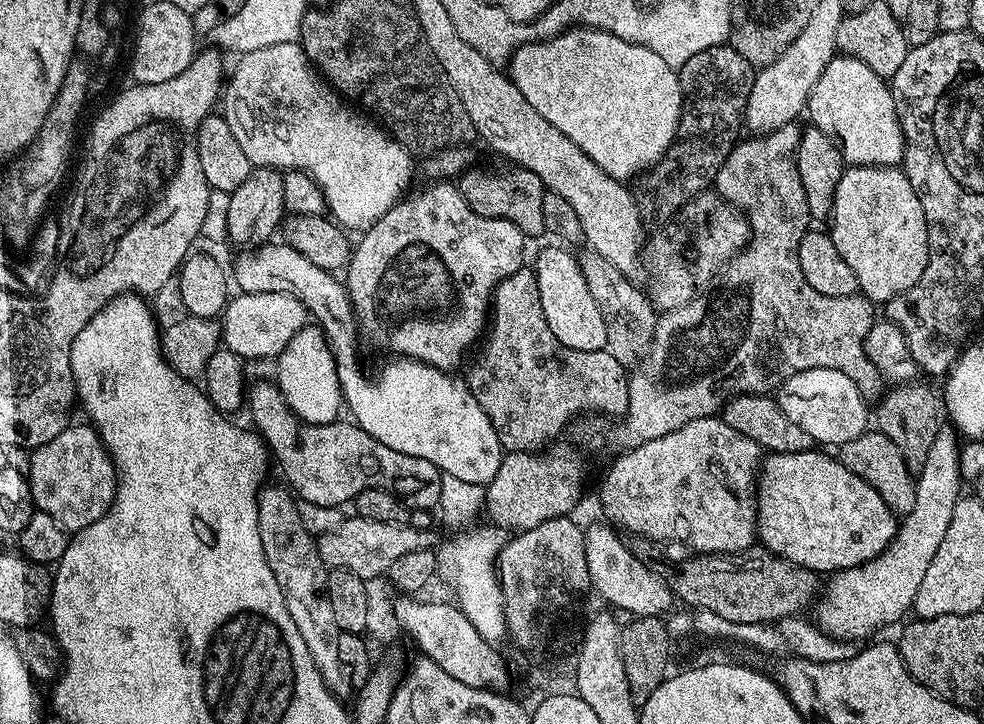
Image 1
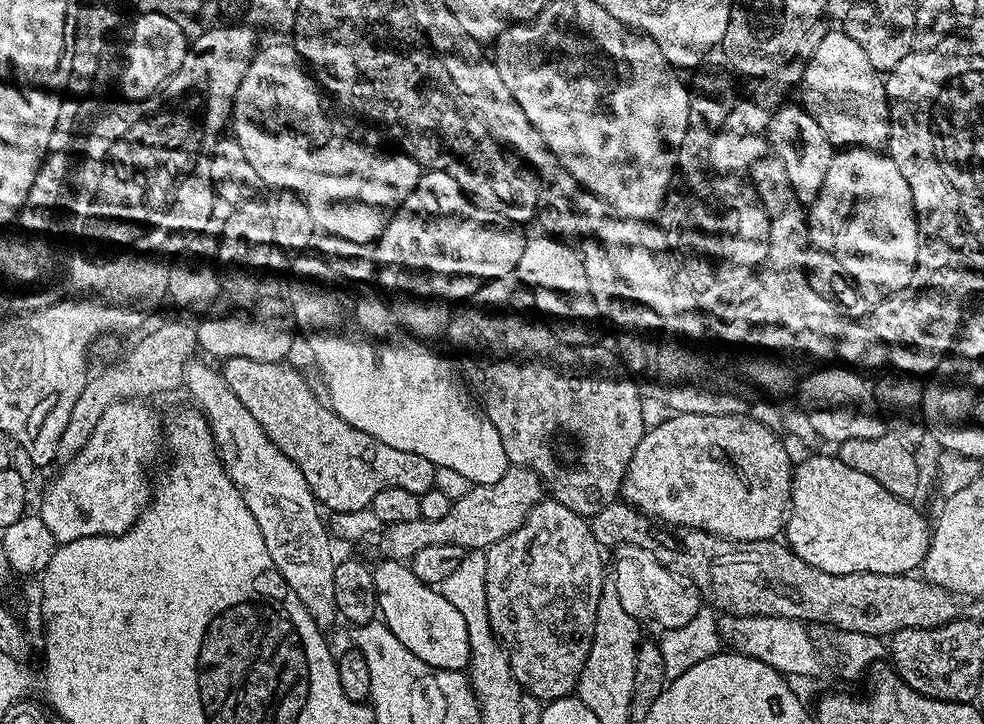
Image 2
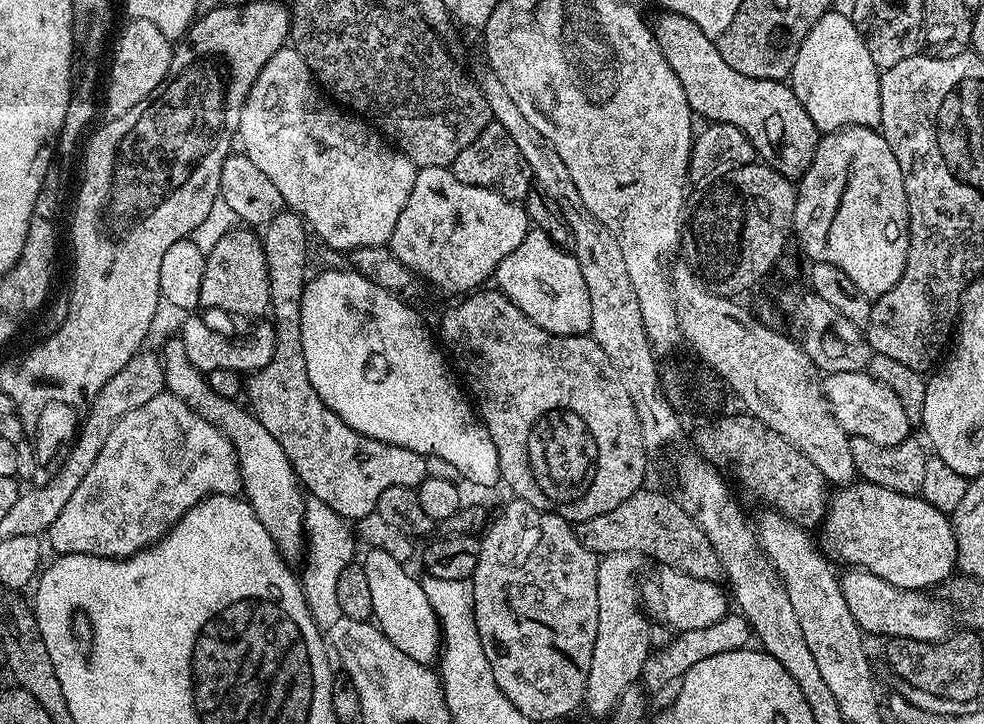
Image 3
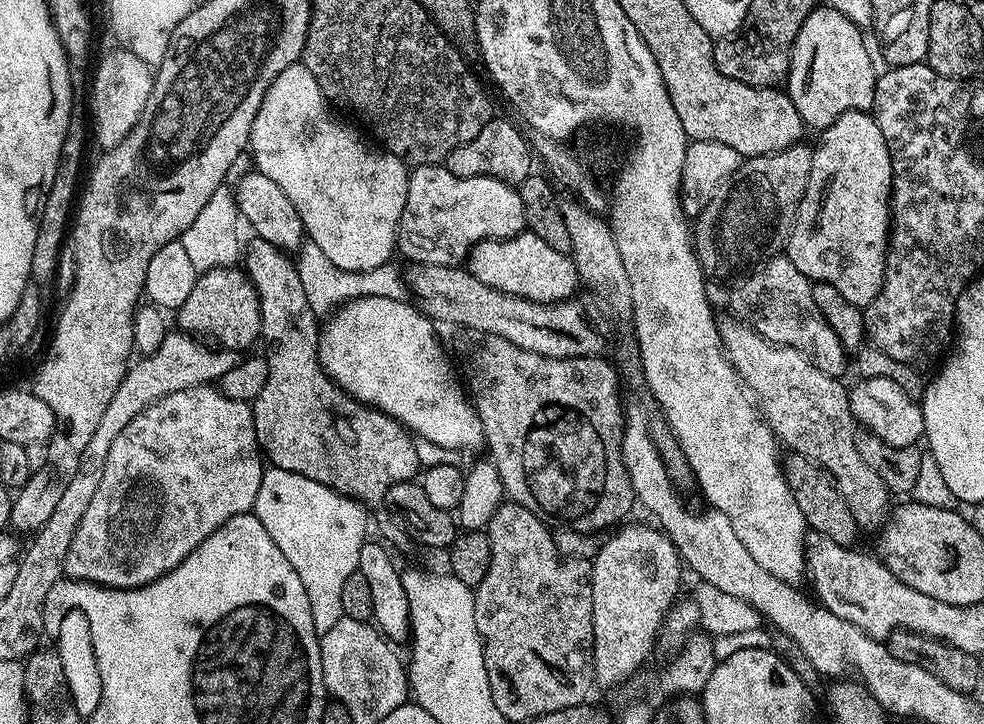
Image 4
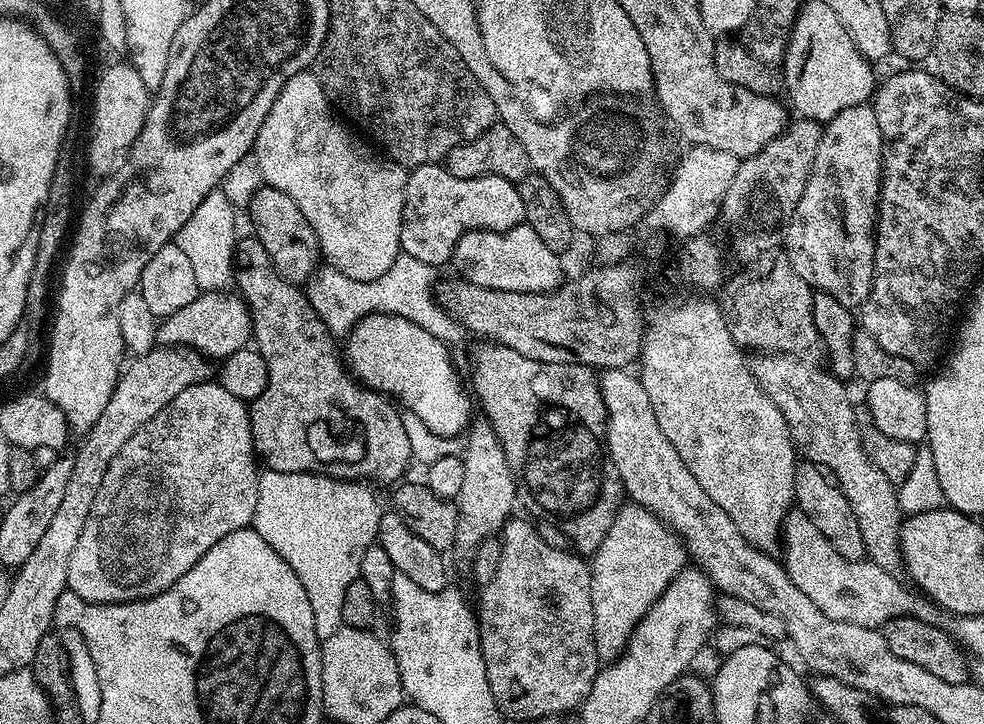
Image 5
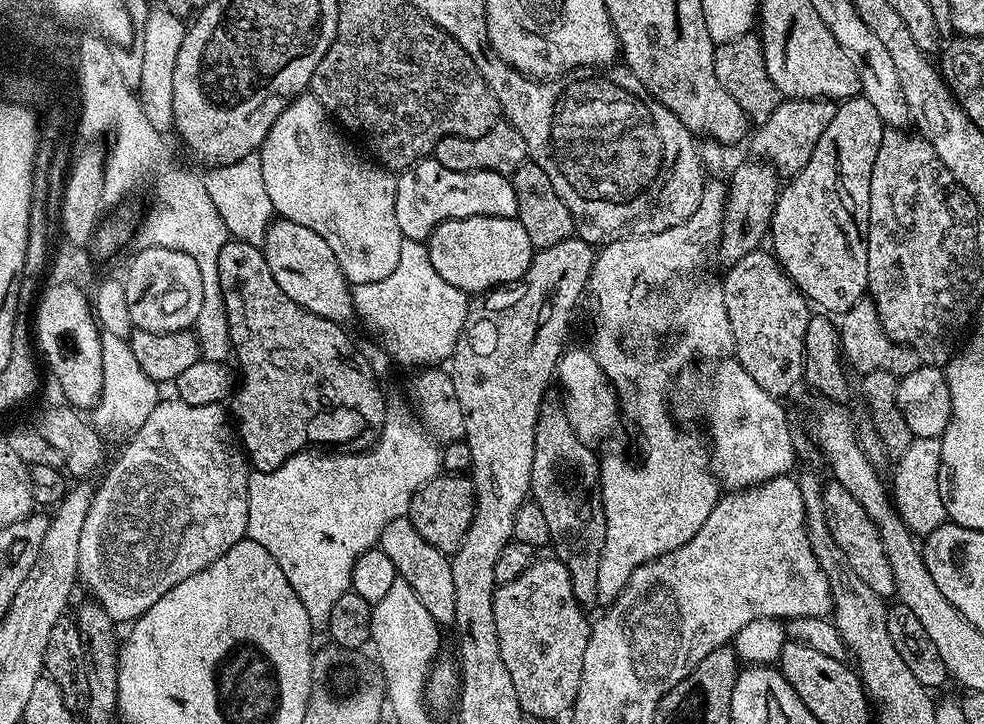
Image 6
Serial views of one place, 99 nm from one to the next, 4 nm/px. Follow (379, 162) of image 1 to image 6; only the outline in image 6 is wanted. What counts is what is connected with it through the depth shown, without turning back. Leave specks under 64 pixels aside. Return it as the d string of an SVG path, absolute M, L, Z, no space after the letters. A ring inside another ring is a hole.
M297 96L284 107L282 114L278 114L258 149L262 182L266 182L266 194L270 194L273 209L283 219L298 222L326 238L326 246L334 250L334 258L338 258L345 280L353 285L378 282L392 273L402 254L404 236L396 217L396 176L371 159L363 160L343 138L341 129L316 96Z

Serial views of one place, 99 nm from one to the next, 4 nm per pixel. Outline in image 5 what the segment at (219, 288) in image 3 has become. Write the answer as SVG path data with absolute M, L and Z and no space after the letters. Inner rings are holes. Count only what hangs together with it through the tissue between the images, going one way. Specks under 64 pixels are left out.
M197 294L190 306L182 306L182 310L163 317L155 325L154 340L157 345L169 350L191 350L199 352L204 358L229 356L240 348L249 347L252 340L252 319L248 317L248 305L236 294Z

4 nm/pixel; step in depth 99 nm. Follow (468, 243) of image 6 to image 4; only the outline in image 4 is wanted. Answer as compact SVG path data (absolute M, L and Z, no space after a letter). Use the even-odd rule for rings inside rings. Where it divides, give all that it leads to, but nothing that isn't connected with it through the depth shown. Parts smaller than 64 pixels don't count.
M527 230L512 236L509 240L481 241L470 253L470 270L478 282L508 292L511 296L520 296L533 304L551 306L560 301L571 301L578 289L578 275L571 255L546 246L538 234Z

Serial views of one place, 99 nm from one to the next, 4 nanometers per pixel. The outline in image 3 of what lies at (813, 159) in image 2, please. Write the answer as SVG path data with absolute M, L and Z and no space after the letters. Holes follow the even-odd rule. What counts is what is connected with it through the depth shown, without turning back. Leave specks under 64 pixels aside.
M661 11L656 24L651 25L656 44L662 50L670 70L678 78L686 102L704 122L729 124L739 130L752 144L752 149L763 163L772 165L777 172L789 178L799 178L814 158L816 143L821 133L814 126L810 114L798 102L787 83L779 80L746 78L738 70L730 70L722 62L715 39L707 37L694 21L682 14Z

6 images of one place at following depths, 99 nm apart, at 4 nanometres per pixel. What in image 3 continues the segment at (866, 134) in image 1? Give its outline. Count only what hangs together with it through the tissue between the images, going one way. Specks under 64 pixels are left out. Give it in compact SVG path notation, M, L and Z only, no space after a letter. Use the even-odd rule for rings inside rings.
M825 12L806 34L792 67L790 87L821 133L837 132L850 124L876 128L880 123L880 73L851 15Z

